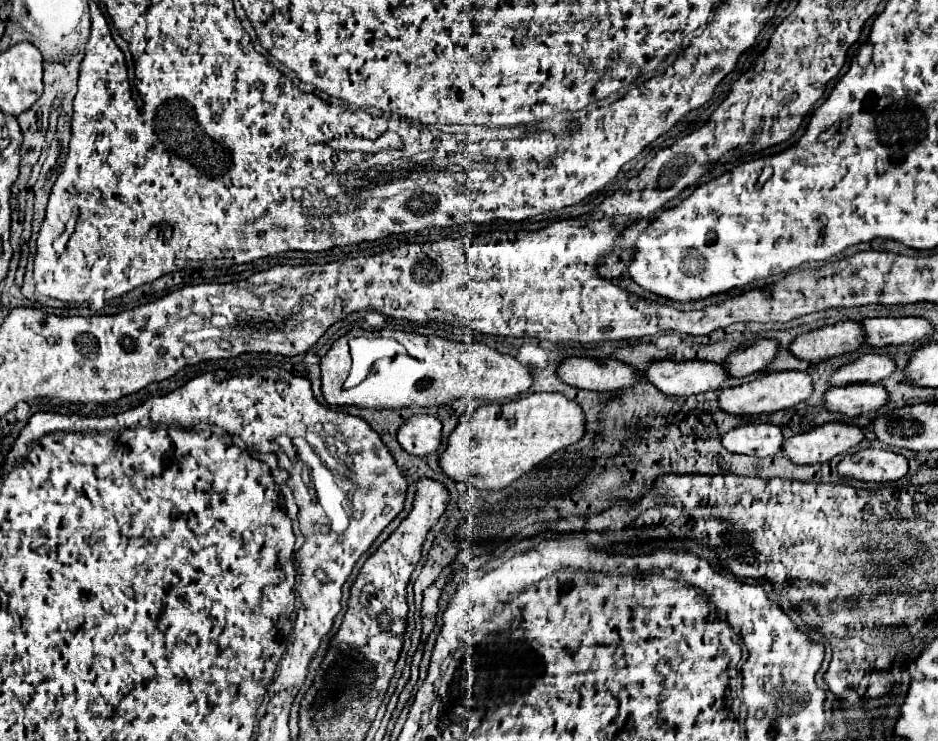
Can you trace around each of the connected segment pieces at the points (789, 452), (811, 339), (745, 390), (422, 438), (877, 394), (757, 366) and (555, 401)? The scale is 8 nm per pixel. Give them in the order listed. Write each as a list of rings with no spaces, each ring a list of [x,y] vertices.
[[[828,422],[784,440],[782,452],[794,464],[816,464],[856,448],[862,440],[864,428],[844,422]]]
[[[846,320],[798,336],[792,342],[790,352],[802,360],[818,364],[828,358],[854,352],[862,344],[866,344],[866,332],[862,330],[862,324]]]
[[[772,372],[772,374],[766,374],[758,380],[752,380],[752,382],[746,382],[742,386],[736,386],[736,388],[726,388],[726,390],[720,390],[720,408],[730,412],[730,414],[772,414],[772,412],[778,412],[778,410],[786,410],[786,408],[792,408],[796,406],[798,402],[806,402],[810,396],[812,396],[814,388],[812,388],[812,378],[810,374],[806,372]]]
[[[428,414],[412,416],[410,422],[406,422],[398,430],[398,442],[400,446],[414,456],[426,458],[432,452],[438,450],[442,440],[442,424],[438,418]]]
[[[858,384],[858,386],[842,386],[842,388],[830,388],[824,394],[824,404],[832,412],[840,412],[844,416],[862,416],[862,414],[874,414],[886,402],[890,400],[890,394],[886,394],[886,388],[882,384]]]
[[[758,340],[752,346],[742,346],[736,352],[732,352],[726,360],[728,372],[734,374],[734,378],[744,378],[750,374],[764,372],[776,358],[778,342],[774,340]]]
[[[538,392],[510,402],[484,404],[462,416],[448,438],[440,466],[450,478],[466,482],[468,488],[502,490],[554,452],[582,440],[584,432],[584,410],[560,392]]]

